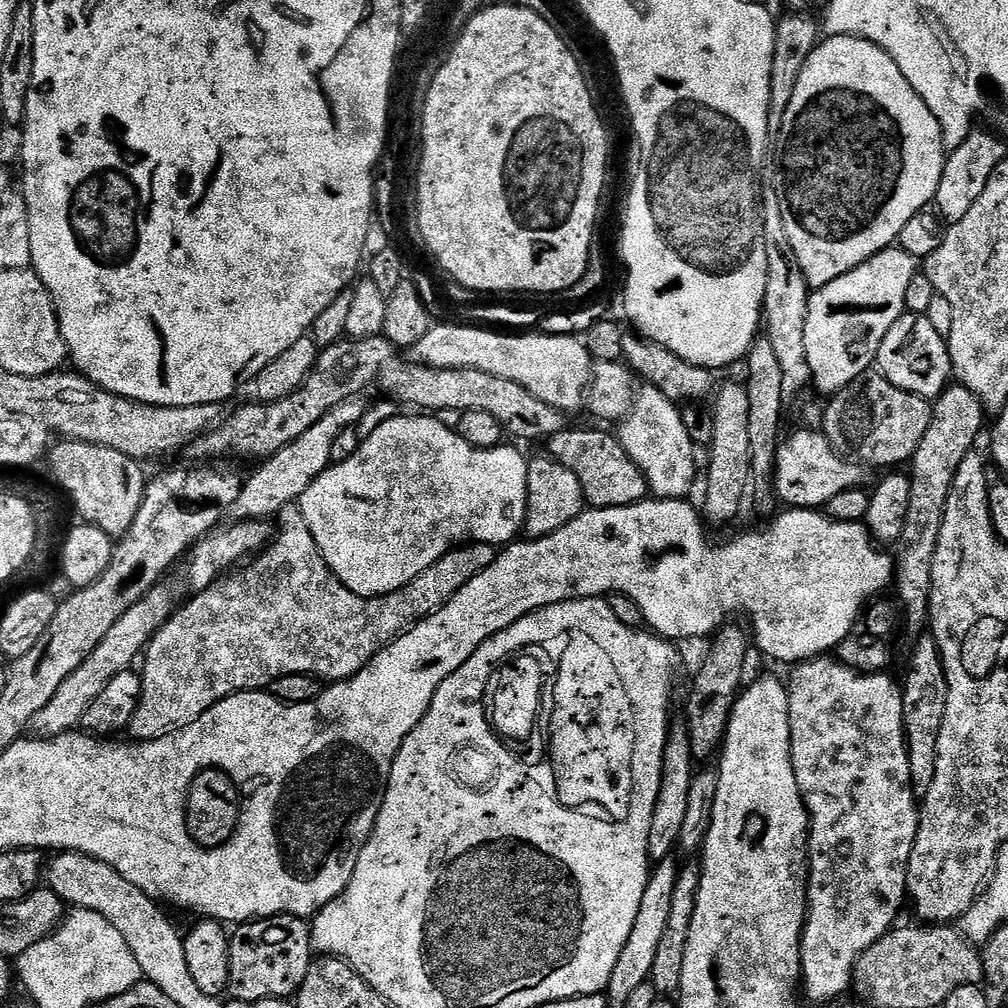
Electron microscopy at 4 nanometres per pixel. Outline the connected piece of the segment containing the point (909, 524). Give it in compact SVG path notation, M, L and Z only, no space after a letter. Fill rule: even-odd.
M956 382L935 397L932 404L930 430L926 430L918 450L910 461L910 510L906 510L906 526L894 552L895 599L902 609L903 619L912 628L925 627L930 616L928 596L932 593L932 567L938 546L938 534L942 534L942 518L946 514L946 502L962 458L977 447L976 439L984 428L986 413L982 402L971 390Z

